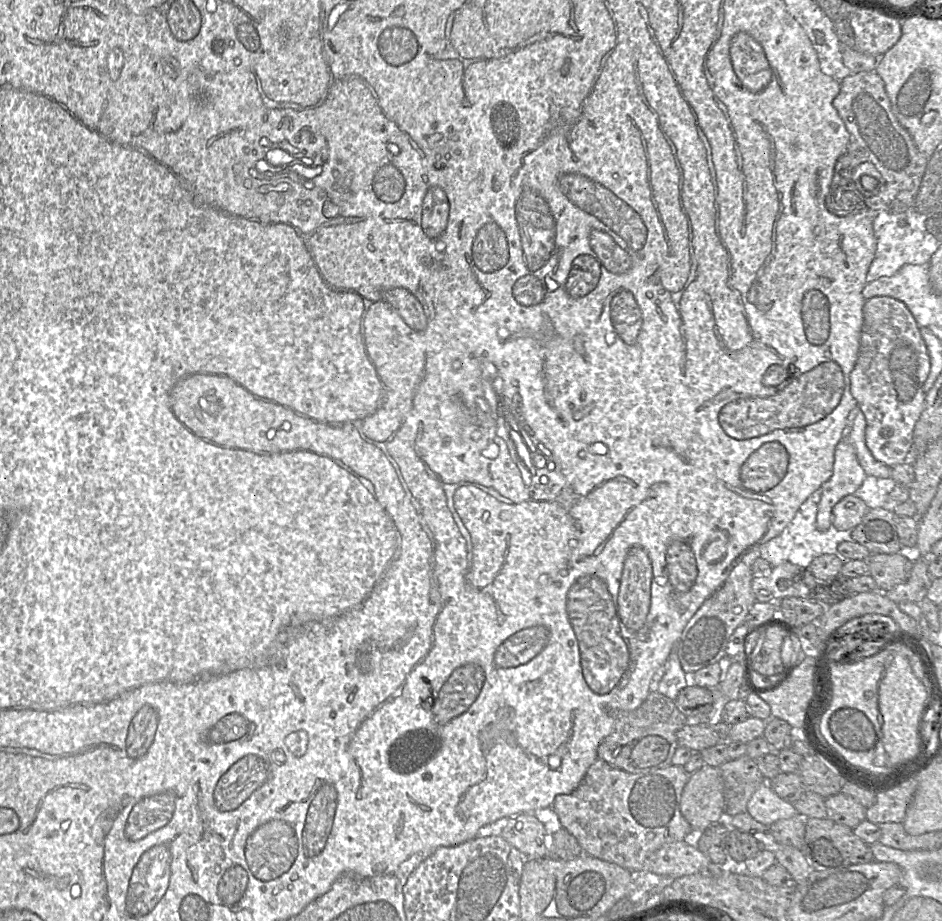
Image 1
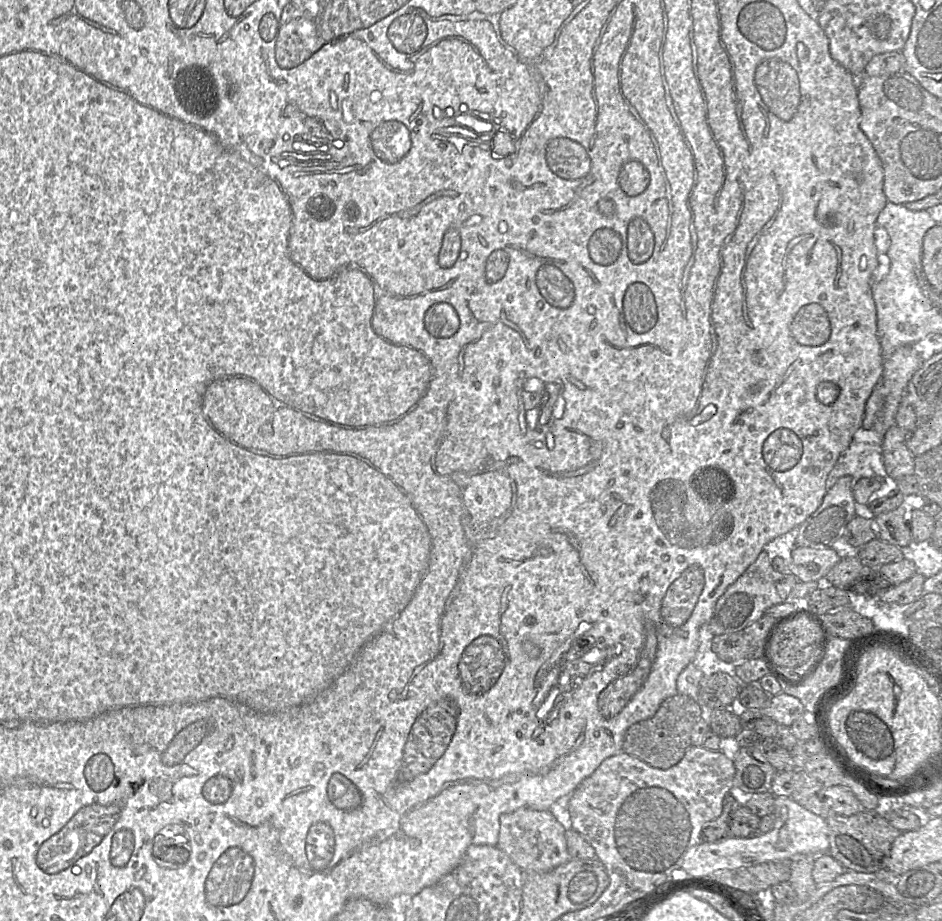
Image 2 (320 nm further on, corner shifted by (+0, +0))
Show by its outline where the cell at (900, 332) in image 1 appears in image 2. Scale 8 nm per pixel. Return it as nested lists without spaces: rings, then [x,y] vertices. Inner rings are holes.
[[[895,424],[884,435],[882,443],[885,470],[893,480],[914,474],[915,457],[906,446],[903,431]]]

